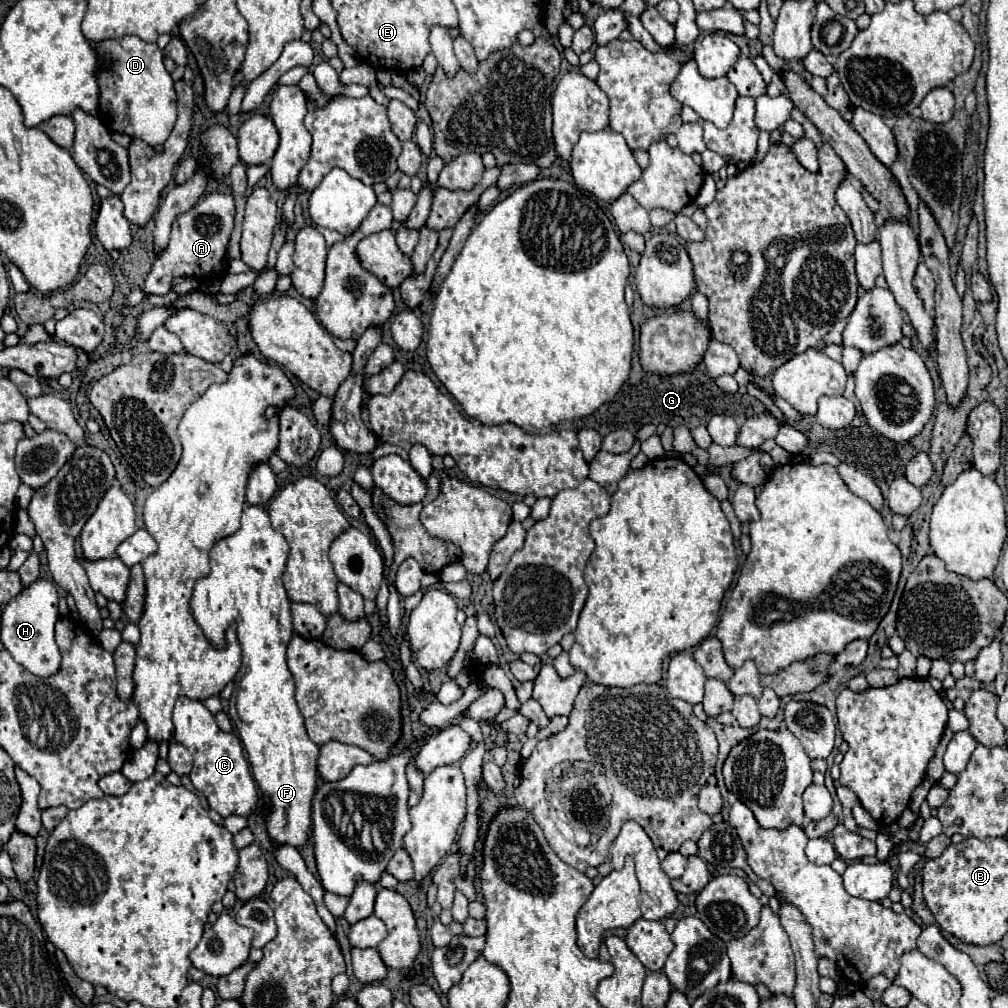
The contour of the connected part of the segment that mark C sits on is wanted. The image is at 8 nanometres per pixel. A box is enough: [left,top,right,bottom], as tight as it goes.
[173,697,259,817]

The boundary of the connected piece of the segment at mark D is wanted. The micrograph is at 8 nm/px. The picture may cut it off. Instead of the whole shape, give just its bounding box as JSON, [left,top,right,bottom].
[95,35,177,145]

